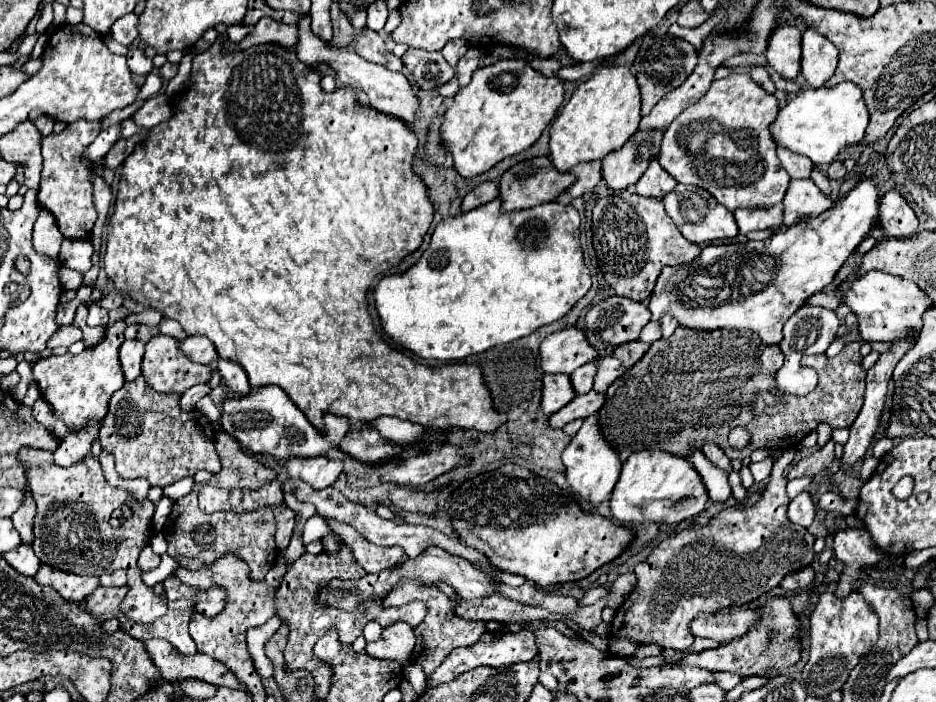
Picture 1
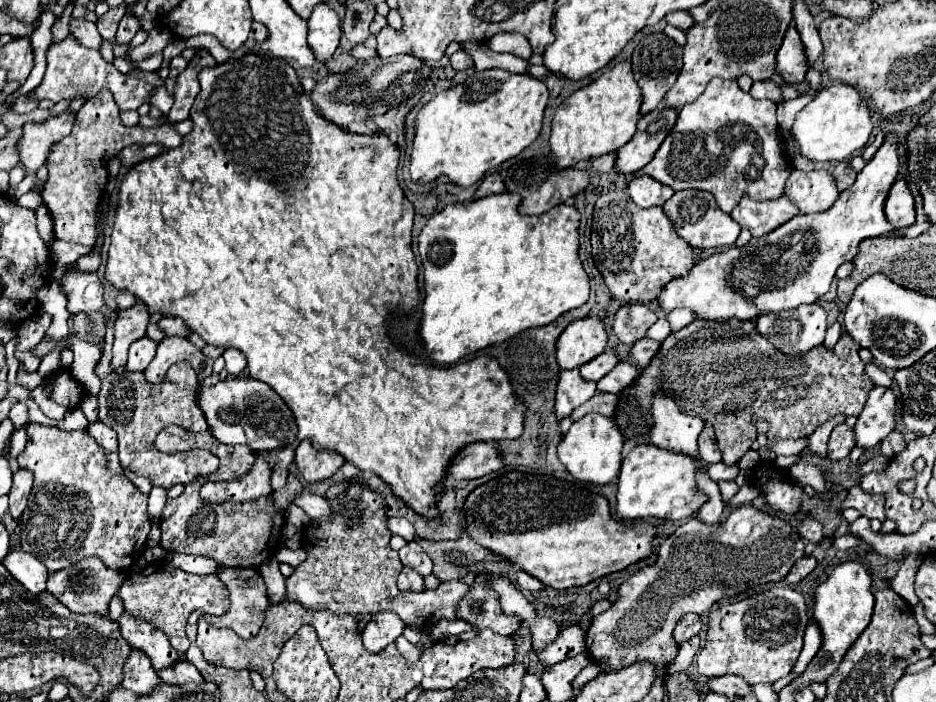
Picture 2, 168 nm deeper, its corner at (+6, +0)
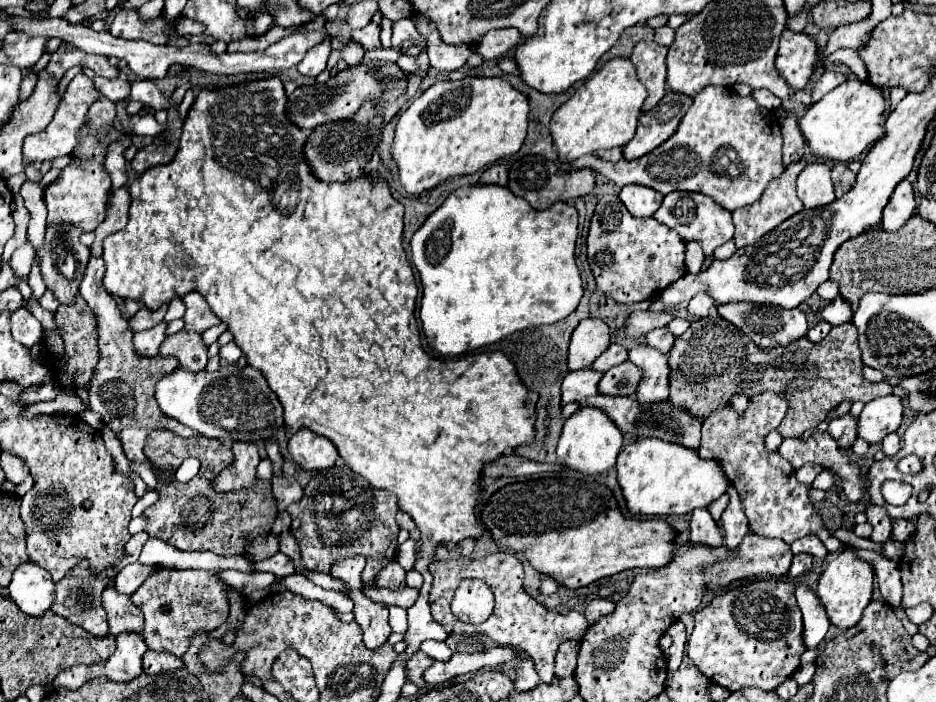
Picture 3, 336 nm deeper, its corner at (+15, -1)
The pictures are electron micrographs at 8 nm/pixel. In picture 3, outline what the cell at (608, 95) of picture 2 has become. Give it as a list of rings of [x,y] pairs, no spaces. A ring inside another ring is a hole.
[[[614,58],[598,72],[582,82],[582,86],[564,102],[550,120],[550,134],[560,162],[568,164],[584,154],[600,148],[624,146],[634,138],[640,108],[648,92],[636,78],[636,70],[628,58]]]

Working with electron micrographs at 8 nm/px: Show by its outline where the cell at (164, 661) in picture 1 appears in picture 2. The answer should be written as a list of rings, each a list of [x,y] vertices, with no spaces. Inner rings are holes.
[[[123,613],[117,623],[121,627],[123,639],[133,649],[141,649],[151,659],[151,663],[157,671],[173,665],[179,659],[179,653],[169,645],[165,633],[161,633],[161,629],[153,627],[151,623],[143,621],[141,617]]]

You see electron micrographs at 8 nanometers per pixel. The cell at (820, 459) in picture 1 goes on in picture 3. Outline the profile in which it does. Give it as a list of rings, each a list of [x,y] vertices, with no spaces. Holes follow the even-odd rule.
[[[844,414],[842,418],[836,418],[828,424],[828,434],[838,442],[840,450],[850,450],[856,440],[856,418],[850,414]]]

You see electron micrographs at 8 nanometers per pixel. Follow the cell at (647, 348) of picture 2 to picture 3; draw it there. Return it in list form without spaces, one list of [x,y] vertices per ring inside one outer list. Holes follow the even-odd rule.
[[[656,328],[646,334],[646,344],[656,348],[662,354],[668,354],[668,350],[672,348],[672,342],[674,342],[674,336],[666,328]]]

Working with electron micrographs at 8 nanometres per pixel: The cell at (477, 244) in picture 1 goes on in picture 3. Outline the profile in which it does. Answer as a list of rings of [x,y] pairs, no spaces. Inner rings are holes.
[[[468,186],[452,192],[410,240],[412,262],[422,280],[422,332],[428,346],[440,356],[460,356],[498,342],[516,330],[566,318],[582,298],[580,272],[574,262],[576,236],[578,212],[566,202],[556,202],[548,210],[538,212],[500,186]]]

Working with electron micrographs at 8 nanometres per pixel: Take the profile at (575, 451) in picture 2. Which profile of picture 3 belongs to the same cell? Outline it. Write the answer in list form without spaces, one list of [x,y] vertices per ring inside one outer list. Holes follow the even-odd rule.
[[[582,408],[564,422],[556,454],[558,454],[560,464],[564,464],[576,472],[604,474],[610,468],[614,468],[620,448],[622,448],[622,432],[616,428],[616,424],[612,420],[608,420],[602,410]]]

